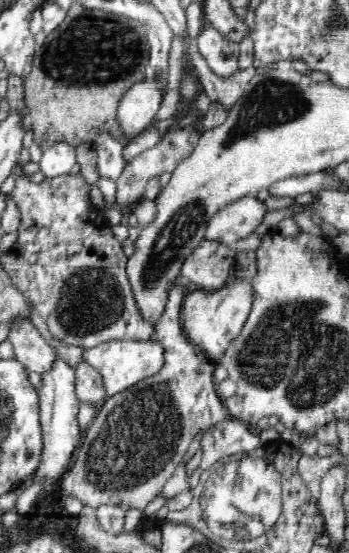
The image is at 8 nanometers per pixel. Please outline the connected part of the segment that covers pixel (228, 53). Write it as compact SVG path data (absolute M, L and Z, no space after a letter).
M202 27L197 36L199 53L218 76L232 76L239 68L237 45L214 27Z

